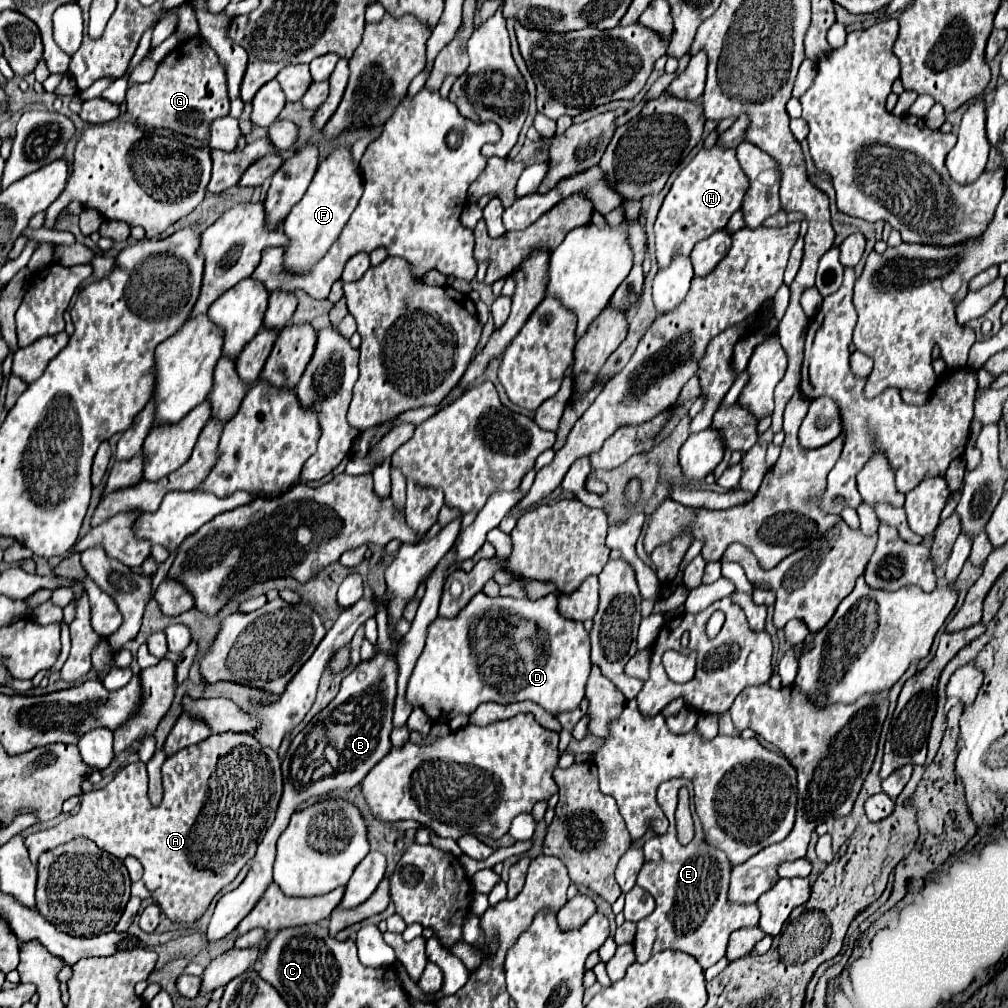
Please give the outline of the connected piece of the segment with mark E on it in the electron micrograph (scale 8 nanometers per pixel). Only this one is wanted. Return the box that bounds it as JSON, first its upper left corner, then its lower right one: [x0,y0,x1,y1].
[634,778,760,970]

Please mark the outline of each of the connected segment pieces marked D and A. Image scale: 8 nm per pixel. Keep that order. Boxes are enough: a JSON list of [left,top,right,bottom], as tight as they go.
[[406,592,592,724],[24,732,282,922]]

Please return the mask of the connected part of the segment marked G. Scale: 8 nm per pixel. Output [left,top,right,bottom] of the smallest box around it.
[126,38,230,142]

